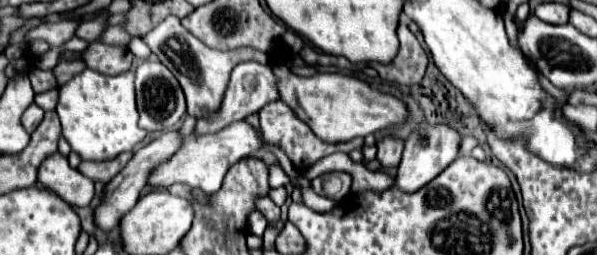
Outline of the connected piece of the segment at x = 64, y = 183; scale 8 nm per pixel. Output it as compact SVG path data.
M53 152L41 162L37 180L71 206L87 206L93 200L93 180L71 168L61 152Z

